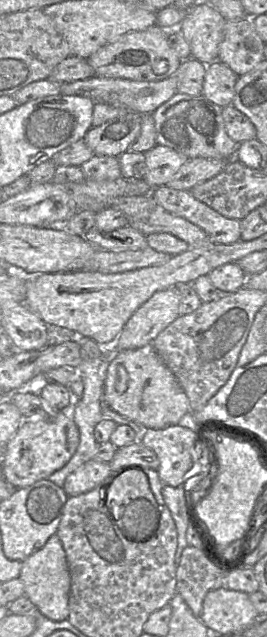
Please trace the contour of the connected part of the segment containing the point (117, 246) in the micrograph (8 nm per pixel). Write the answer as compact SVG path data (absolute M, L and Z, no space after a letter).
M129 225L112 231L103 231L93 227L80 236L96 249L111 252L136 251L148 247L146 236Z

